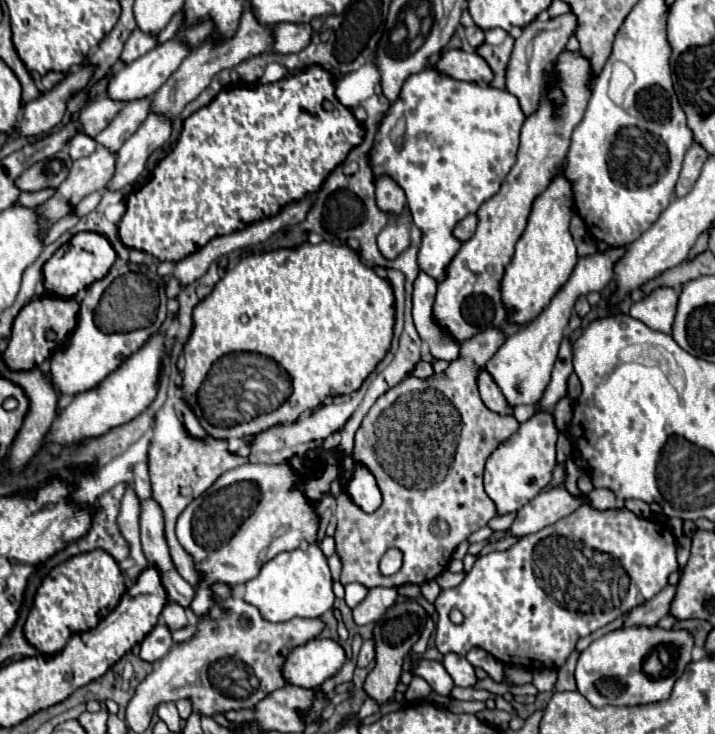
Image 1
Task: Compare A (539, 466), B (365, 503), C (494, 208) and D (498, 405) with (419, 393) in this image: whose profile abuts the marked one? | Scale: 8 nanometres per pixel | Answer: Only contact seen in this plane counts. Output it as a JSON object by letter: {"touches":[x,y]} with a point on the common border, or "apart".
{"A":{"touches":[484,471]},"B":{"touches":[377,486]},"C":{"touches":[478,332]},"D":{"touches":[481,397]}}

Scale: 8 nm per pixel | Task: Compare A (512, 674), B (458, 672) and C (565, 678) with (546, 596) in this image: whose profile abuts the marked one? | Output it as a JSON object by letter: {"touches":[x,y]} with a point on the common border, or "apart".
{"A":{"touches":[519,665]},"B":{"touches":[456,653]},"C":{"touches":[566,660]}}

